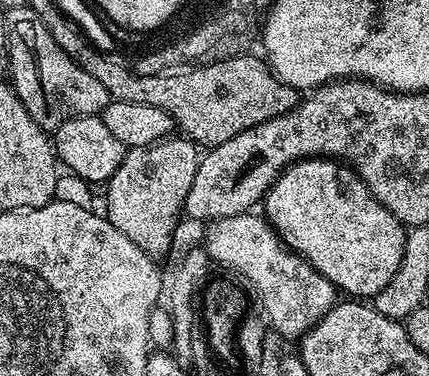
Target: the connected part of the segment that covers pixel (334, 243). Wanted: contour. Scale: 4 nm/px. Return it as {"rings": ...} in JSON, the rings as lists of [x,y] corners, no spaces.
{"rings":[[[307,157],[290,165],[274,180],[274,186],[266,192],[264,198],[264,216],[275,229],[282,242],[295,253],[299,253],[324,279],[334,284],[335,290],[344,292],[354,299],[372,299],[388,283],[404,259],[404,243],[408,232],[407,226],[388,211],[368,191],[357,173],[349,165],[329,157]]]}

